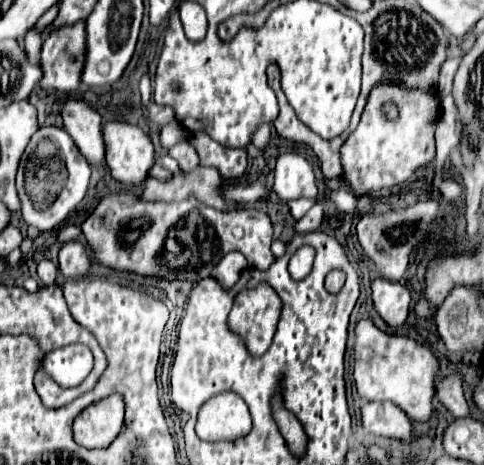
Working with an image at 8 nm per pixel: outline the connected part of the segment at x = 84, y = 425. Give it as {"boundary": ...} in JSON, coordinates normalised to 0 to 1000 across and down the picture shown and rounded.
{"boundary":[[[231,847],[198,869],[186,869],[153,903],[153,946],[178,963],[219,963],[252,929],[256,860]]]}

